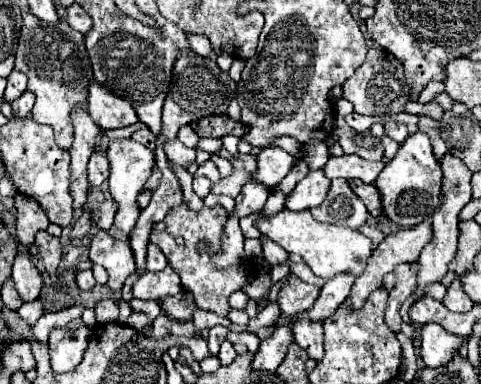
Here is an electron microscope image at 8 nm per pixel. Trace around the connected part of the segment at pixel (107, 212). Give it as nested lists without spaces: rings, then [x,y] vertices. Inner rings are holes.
[[[106,200],[102,202],[102,206],[96,210],[96,224],[102,228],[102,230],[108,230],[114,222],[114,216],[116,216],[116,210],[118,210],[118,204],[114,200]]]

